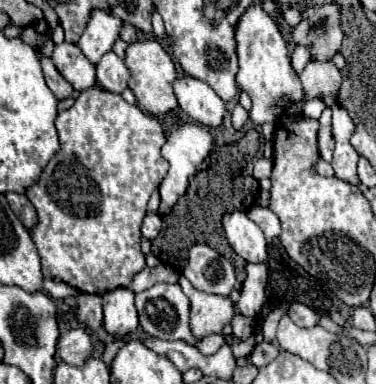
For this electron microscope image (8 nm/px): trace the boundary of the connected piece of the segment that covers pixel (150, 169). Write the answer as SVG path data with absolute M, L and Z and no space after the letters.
M94 86L84 90L72 108L58 114L56 128L60 150L44 166L40 178L26 188L26 198L38 214L38 222L28 232L42 260L42 274L60 278L84 294L102 296L112 288L128 288L132 278L146 266L140 250L140 228L148 198L166 174L166 160L160 154L166 140L162 126L138 106L126 104L120 94Z

